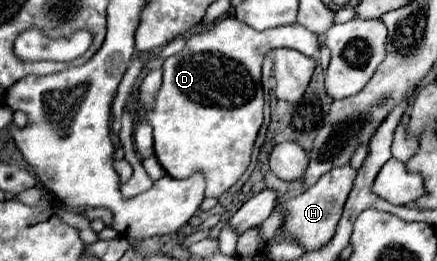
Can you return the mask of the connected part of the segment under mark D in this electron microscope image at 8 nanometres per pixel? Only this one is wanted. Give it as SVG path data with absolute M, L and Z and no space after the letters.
M220 17L220 21L216 21L212 29L188 35L186 47L188 49L182 49L180 53L164 61L164 81L160 91L156 93L154 107L146 109L138 103L136 111L140 121L154 129L154 155L158 157L164 171L170 177L186 179L188 175L192 175L192 171L200 169L206 175L206 197L220 197L242 177L242 173L250 165L252 145L262 125L264 93L260 83L260 67L264 55L276 47L290 47L312 59L318 59L322 37L300 23L274 27L268 31L252 31L252 27L240 23L236 17Z

